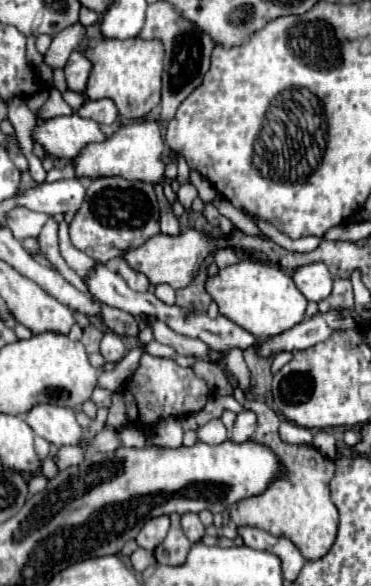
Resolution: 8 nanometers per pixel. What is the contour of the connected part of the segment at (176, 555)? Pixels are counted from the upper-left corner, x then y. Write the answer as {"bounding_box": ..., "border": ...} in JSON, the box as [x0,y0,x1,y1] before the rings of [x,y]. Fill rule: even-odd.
{"bounding_box":[155,514,191,564],"border":[[[171,514],[171,528],[169,528],[169,534],[165,536],[165,540],[155,548],[155,558],[159,564],[183,564],[187,554],[189,554],[189,548],[191,548],[191,542],[187,540],[187,536],[181,532],[181,526],[179,526],[179,514]]]}

